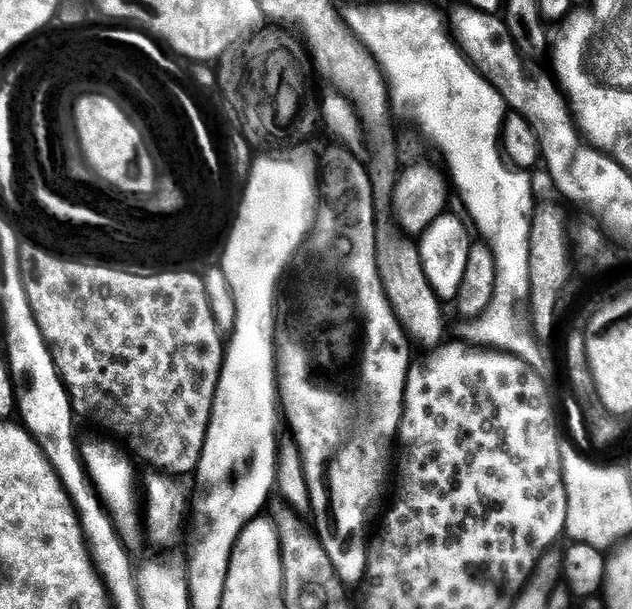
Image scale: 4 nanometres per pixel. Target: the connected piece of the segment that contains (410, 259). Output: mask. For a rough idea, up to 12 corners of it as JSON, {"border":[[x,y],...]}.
{"border":[[378,223],[378,272],[402,330],[437,344],[443,304],[418,243]]}

